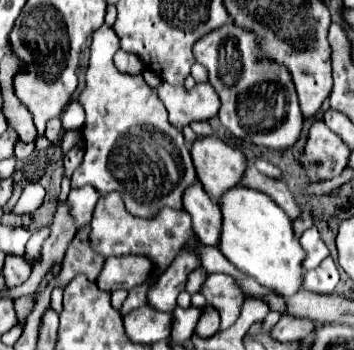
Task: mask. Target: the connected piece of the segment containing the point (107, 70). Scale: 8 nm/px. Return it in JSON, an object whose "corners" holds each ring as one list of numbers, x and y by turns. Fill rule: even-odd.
{"corners":[[102,25,98,31,94,31,90,47,90,63,86,71,86,87,78,97,78,101,84,105,84,111,90,113,90,117,86,117,86,123,82,127,84,161,72,175,72,187,92,185,100,191,100,195,106,195,110,191,120,191,126,205,134,205,134,209,138,207,138,215,142,217,156,215,166,205,182,209,182,191,188,185,196,183,196,171,190,159,190,151,184,145,182,131,170,125,166,109,156,89,150,87,142,75,126,75,116,69,113,56,119,49,120,40,110,25]]}

